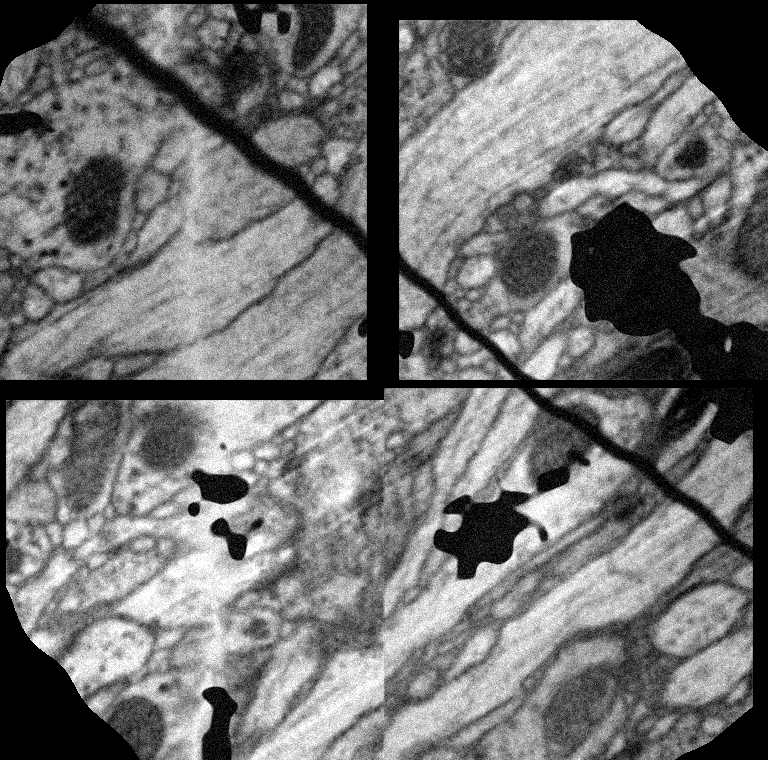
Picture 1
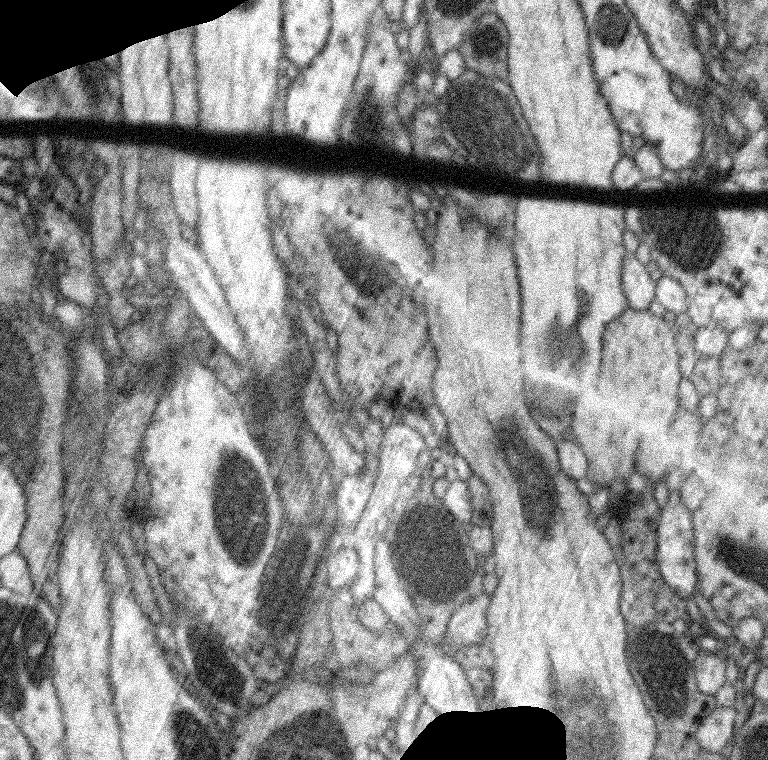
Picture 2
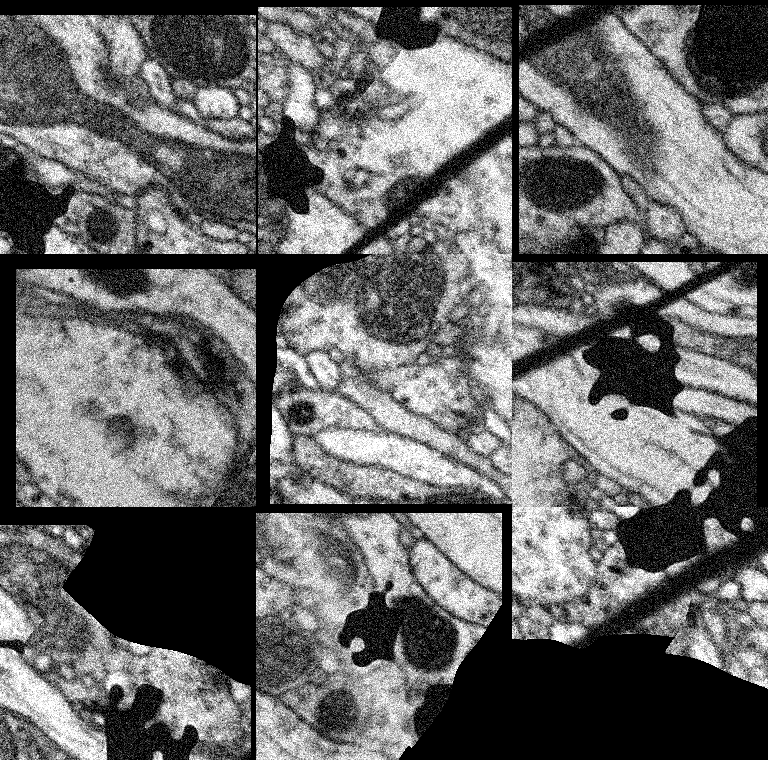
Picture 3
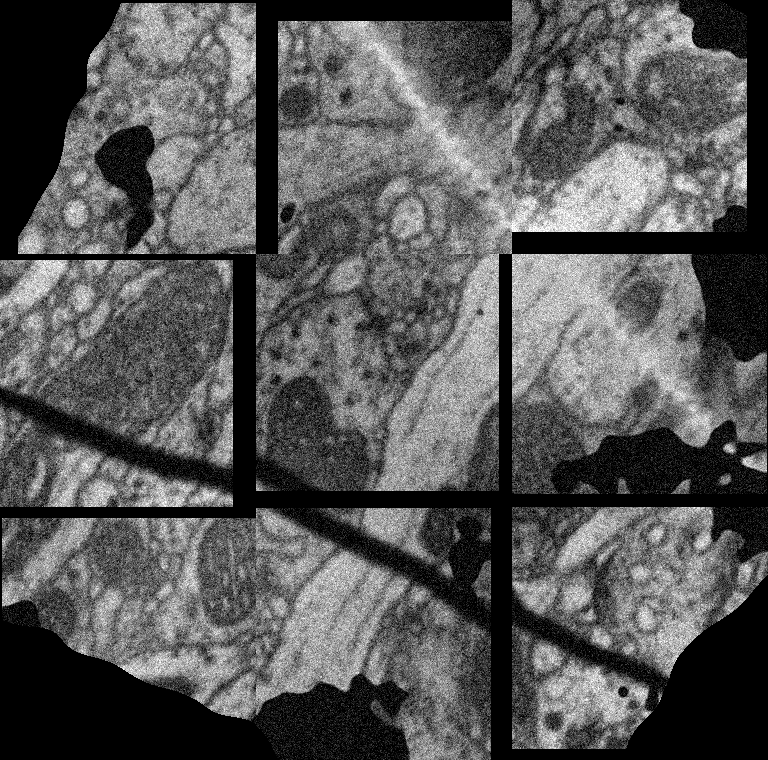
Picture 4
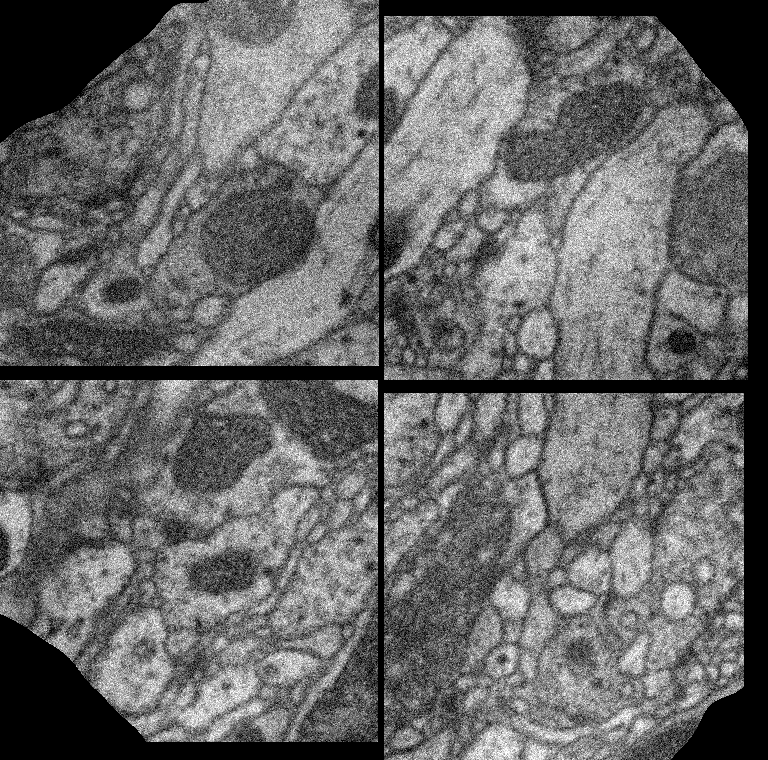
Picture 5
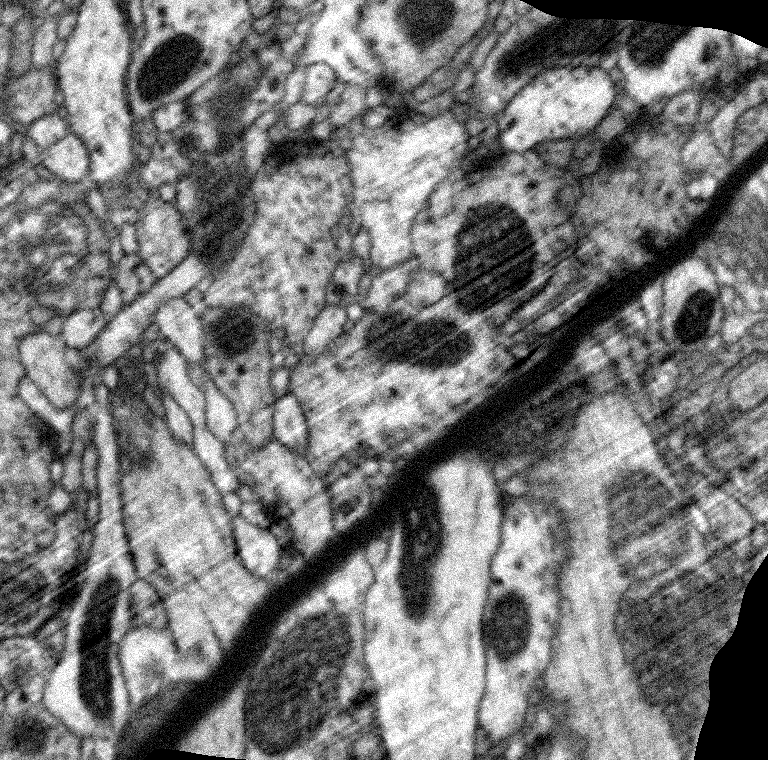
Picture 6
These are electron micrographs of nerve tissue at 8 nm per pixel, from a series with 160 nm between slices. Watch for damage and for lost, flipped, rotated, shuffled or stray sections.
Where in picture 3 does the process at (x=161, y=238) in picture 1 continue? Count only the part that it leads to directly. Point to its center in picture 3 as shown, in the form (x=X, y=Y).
(x=754, y=583)

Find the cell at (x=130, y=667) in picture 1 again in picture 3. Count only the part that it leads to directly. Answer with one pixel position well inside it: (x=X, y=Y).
(x=468, y=599)

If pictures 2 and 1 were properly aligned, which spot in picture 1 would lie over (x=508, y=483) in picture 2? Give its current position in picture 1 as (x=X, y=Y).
(x=429, y=237)

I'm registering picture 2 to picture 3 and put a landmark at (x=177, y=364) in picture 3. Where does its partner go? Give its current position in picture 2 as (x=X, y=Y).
(x=146, y=518)

